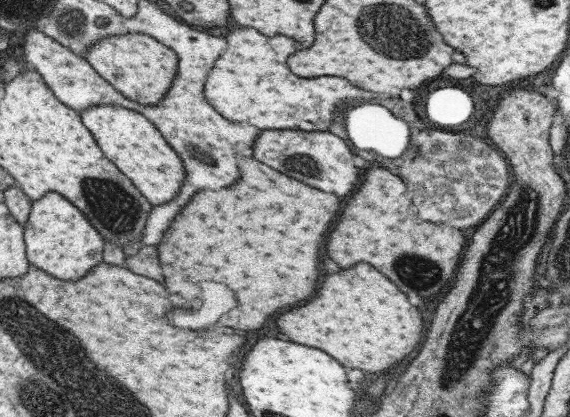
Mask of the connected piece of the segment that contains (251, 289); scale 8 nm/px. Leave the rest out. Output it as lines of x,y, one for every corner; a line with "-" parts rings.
239,155
237,163
241,178
231,188
193,196
157,246
165,288
191,298
195,330
213,324
255,330
275,314
297,306
295,302
309,300
321,276
319,250
339,214
337,196
319,192
254,158

